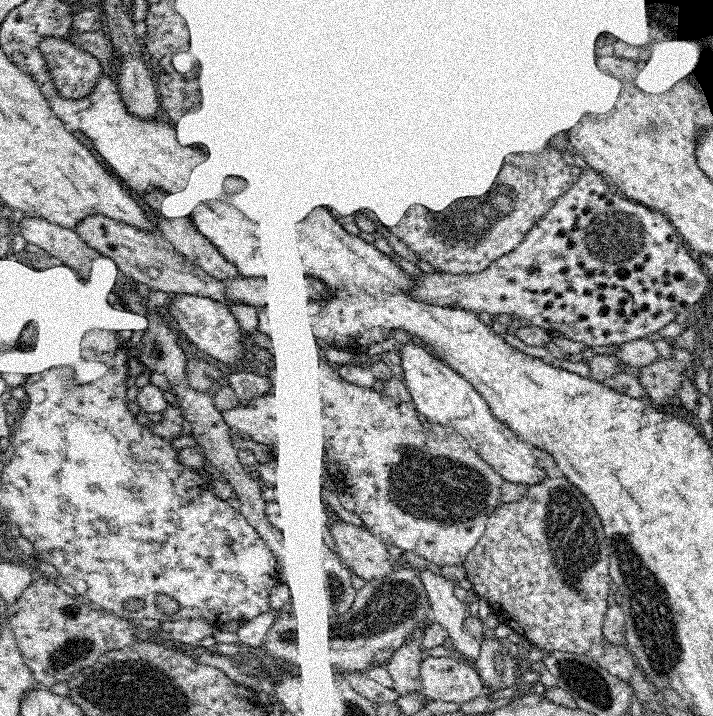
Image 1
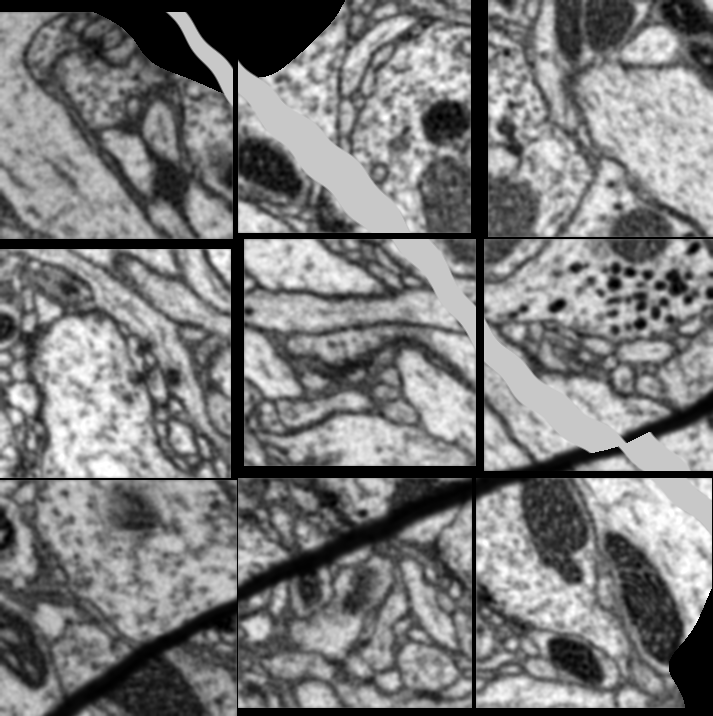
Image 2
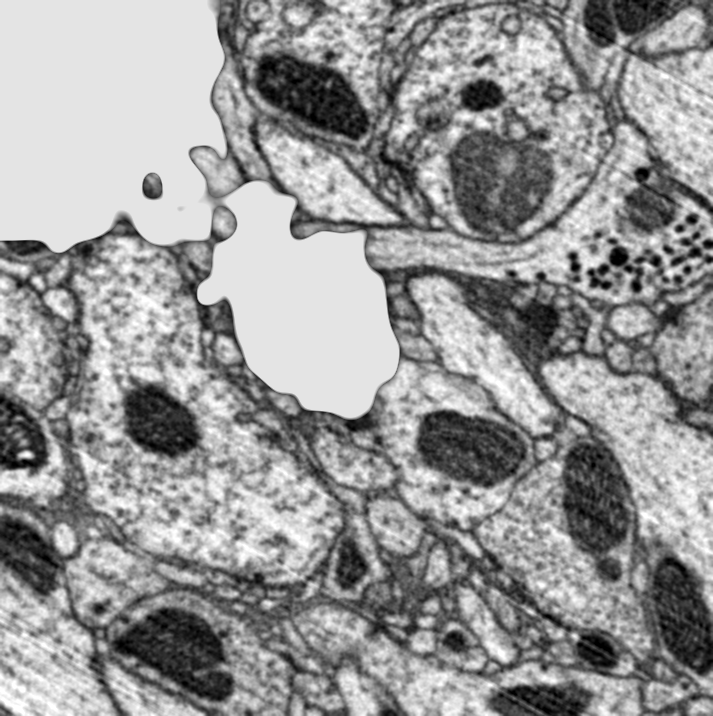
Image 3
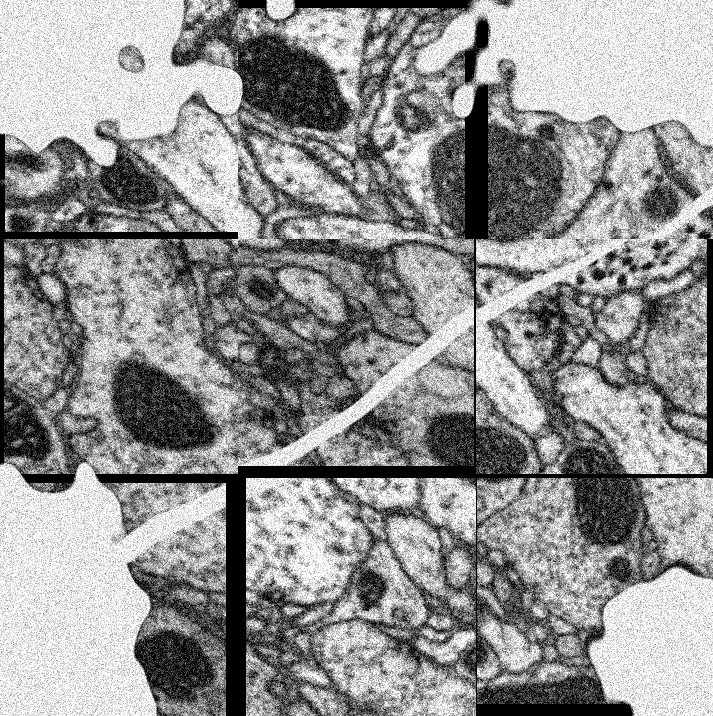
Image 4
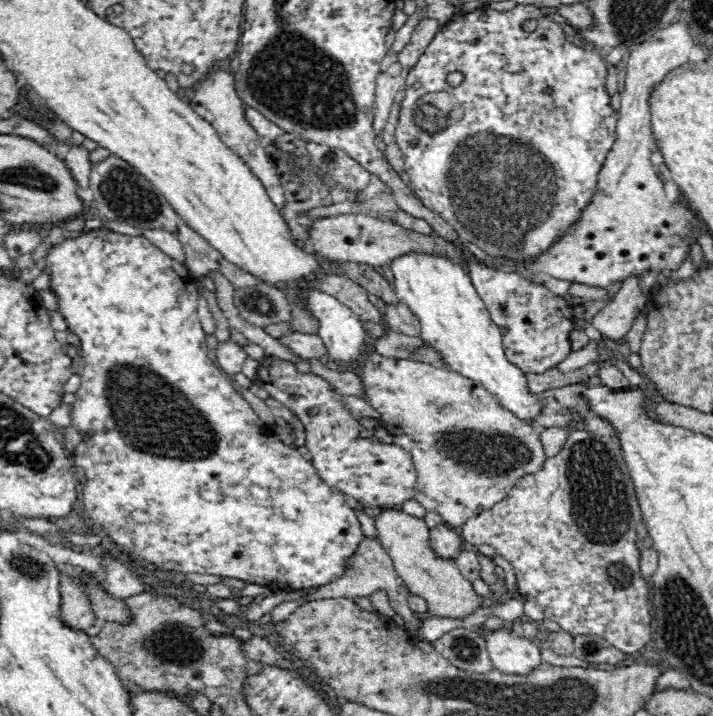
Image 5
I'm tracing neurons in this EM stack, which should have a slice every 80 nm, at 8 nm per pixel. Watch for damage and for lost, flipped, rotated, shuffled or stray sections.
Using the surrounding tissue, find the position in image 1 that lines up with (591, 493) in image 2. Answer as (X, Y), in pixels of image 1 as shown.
(611, 513)

